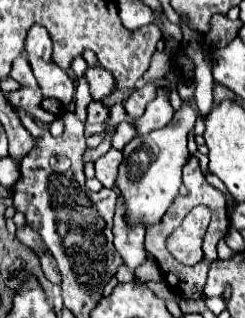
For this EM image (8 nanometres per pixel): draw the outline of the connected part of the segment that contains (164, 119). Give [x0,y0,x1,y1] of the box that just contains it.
[130,89,174,135]

